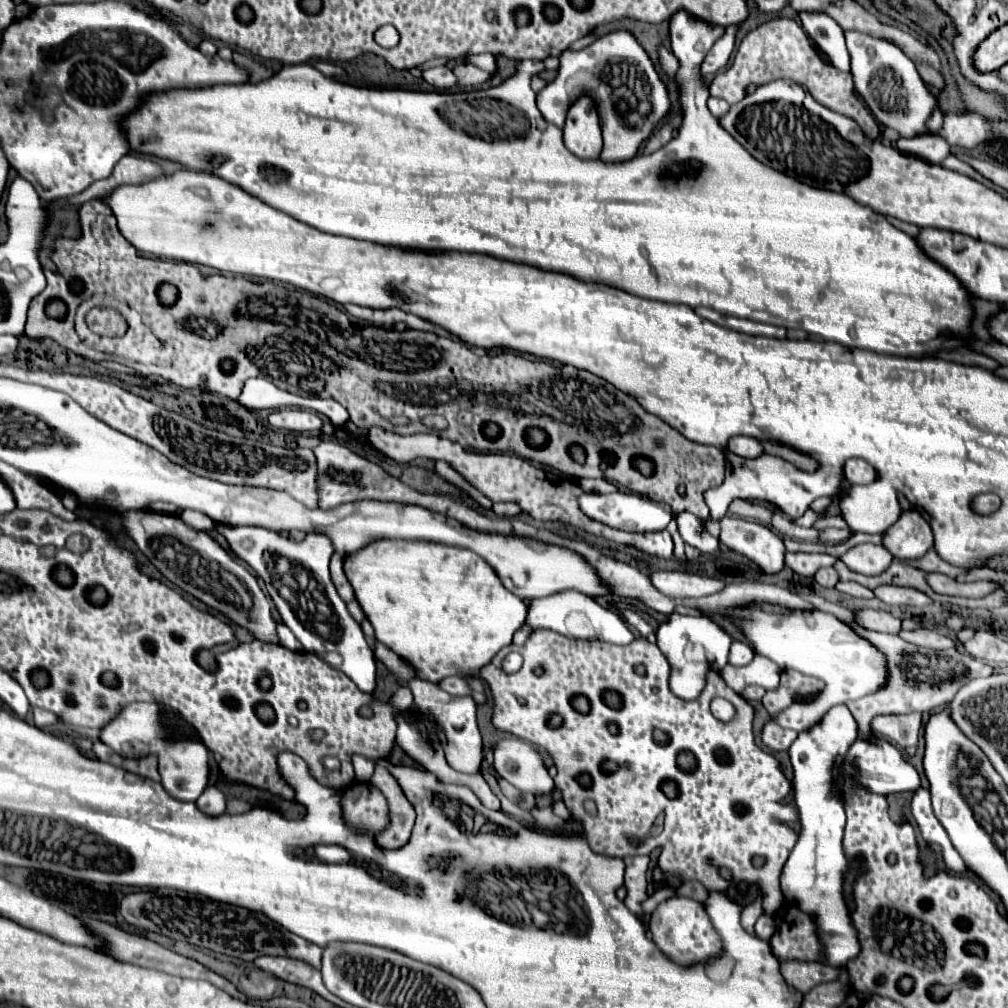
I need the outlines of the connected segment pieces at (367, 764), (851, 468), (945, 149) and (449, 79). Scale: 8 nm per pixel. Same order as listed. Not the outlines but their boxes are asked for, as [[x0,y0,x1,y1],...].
[[351,755,377,781],[843,459,875,485],[896,133,951,165],[423,67,457,89]]

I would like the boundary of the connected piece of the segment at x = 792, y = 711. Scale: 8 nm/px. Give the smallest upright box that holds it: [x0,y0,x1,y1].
[719,603,885,731]

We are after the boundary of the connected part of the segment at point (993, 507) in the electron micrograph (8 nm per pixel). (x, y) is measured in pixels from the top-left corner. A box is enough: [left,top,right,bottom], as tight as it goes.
[971,493,1001,515]

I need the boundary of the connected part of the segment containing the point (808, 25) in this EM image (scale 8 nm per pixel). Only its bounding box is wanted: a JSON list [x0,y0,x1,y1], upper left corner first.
[799,11,849,71]

